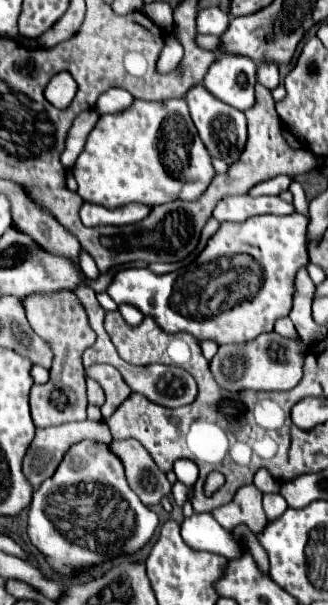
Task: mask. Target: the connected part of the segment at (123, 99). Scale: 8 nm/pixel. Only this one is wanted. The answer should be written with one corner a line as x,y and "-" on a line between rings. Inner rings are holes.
109,88
107,92
103,92
97,98
95,104
95,112
97,114
111,114
111,112
123,112
125,106
129,106
133,102
131,94
122,88

